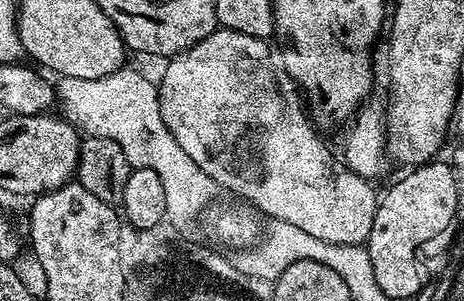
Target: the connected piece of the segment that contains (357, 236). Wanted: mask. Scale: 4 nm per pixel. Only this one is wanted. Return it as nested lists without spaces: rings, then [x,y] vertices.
[[[217,29],[213,33],[209,33],[209,37],[197,41],[197,45],[185,49],[180,55],[170,56],[166,60],[167,68],[163,71],[163,80],[158,80],[157,83],[161,117],[165,121],[169,133],[173,133],[177,145],[181,145],[181,149],[185,149],[185,153],[189,153],[189,157],[193,157],[193,161],[197,161],[197,165],[202,171],[209,173],[209,177],[213,177],[216,188],[223,190],[224,187],[225,190],[232,191],[235,195],[240,195],[243,198],[240,200],[244,204],[250,205],[256,212],[262,213],[264,216],[267,214],[266,218],[268,220],[276,223],[297,225],[297,229],[309,233],[309,237],[321,237],[321,241],[329,241],[335,245],[366,244],[369,237],[369,229],[373,229],[377,191],[375,195],[374,189],[371,188],[374,186],[368,180],[363,179],[357,173],[353,173],[336,156],[335,160],[331,156],[330,149],[323,147],[322,141],[319,140],[320,132],[313,126],[308,112],[301,106],[300,96],[298,94],[295,94],[296,96],[287,96],[283,92],[283,87],[279,84],[280,72],[277,67],[277,72],[275,72],[275,67],[271,64],[271,55],[273,59],[272,48],[270,51],[267,46],[269,46],[268,40],[249,37],[249,33]]]

